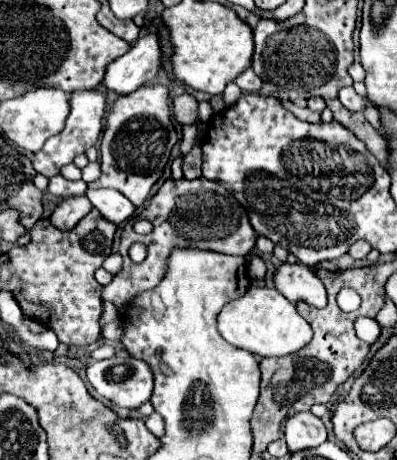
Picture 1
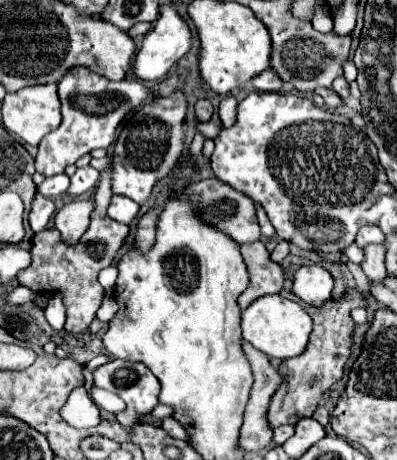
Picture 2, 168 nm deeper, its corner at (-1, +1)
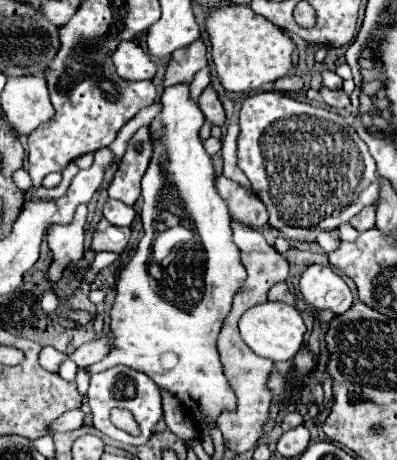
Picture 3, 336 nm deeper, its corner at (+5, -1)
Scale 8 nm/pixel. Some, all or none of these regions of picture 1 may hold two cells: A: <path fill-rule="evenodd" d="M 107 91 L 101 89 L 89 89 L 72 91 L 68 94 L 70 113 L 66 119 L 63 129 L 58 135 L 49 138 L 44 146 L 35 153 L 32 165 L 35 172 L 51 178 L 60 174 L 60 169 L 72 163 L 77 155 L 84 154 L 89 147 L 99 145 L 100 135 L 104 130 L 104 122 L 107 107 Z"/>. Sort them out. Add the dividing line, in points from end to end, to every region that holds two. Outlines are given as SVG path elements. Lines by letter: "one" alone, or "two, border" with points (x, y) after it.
A: one

